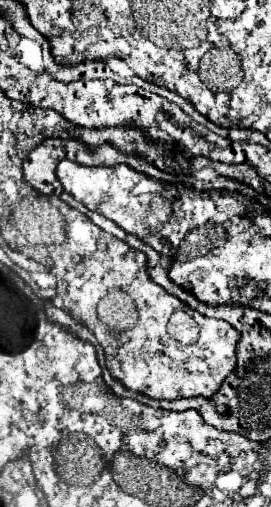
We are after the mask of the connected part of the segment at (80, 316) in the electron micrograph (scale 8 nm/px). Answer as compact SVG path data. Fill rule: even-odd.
M85 256L85 268L77 268L81 276L73 280L59 280L57 296L53 304L69 312L75 320L85 324L99 340L105 350L107 368L111 374L123 382L129 390L137 390L147 394L149 398L191 398L205 396L211 398L221 382L233 372L235 348L241 334L225 320L209 318L209 338L207 330L203 330L201 338L193 342L177 342L171 340L167 332L167 322L177 308L183 304L179 298L171 296L165 288L155 284L147 274L147 260L89 260ZM109 292L125 294L125 328L123 332L109 332L101 320L97 320L97 304Z

